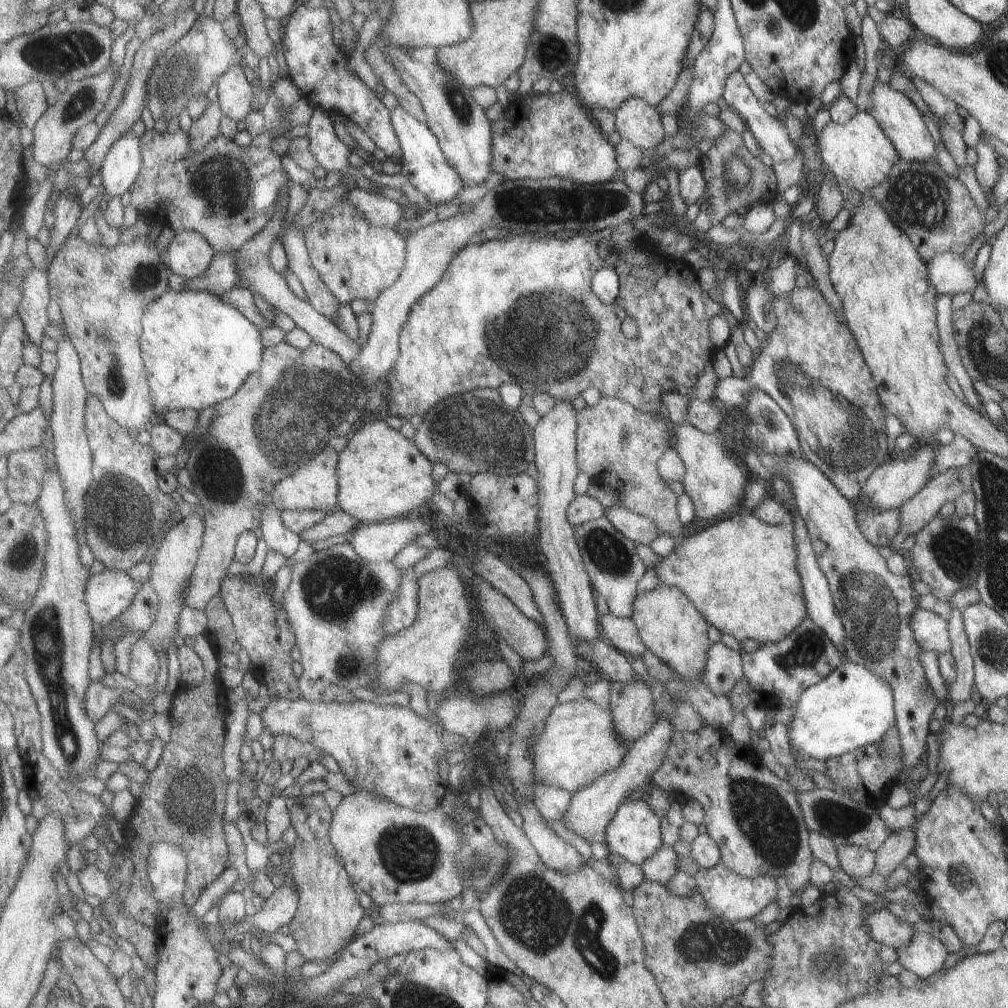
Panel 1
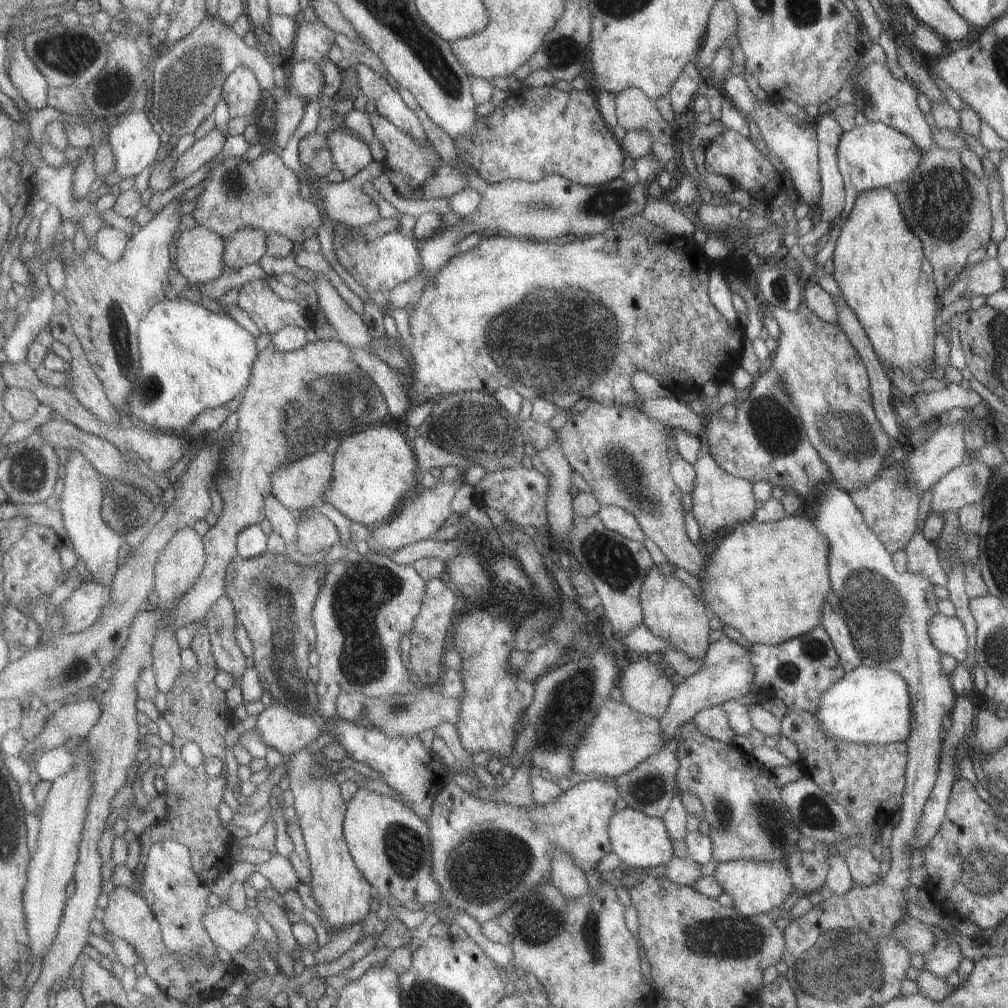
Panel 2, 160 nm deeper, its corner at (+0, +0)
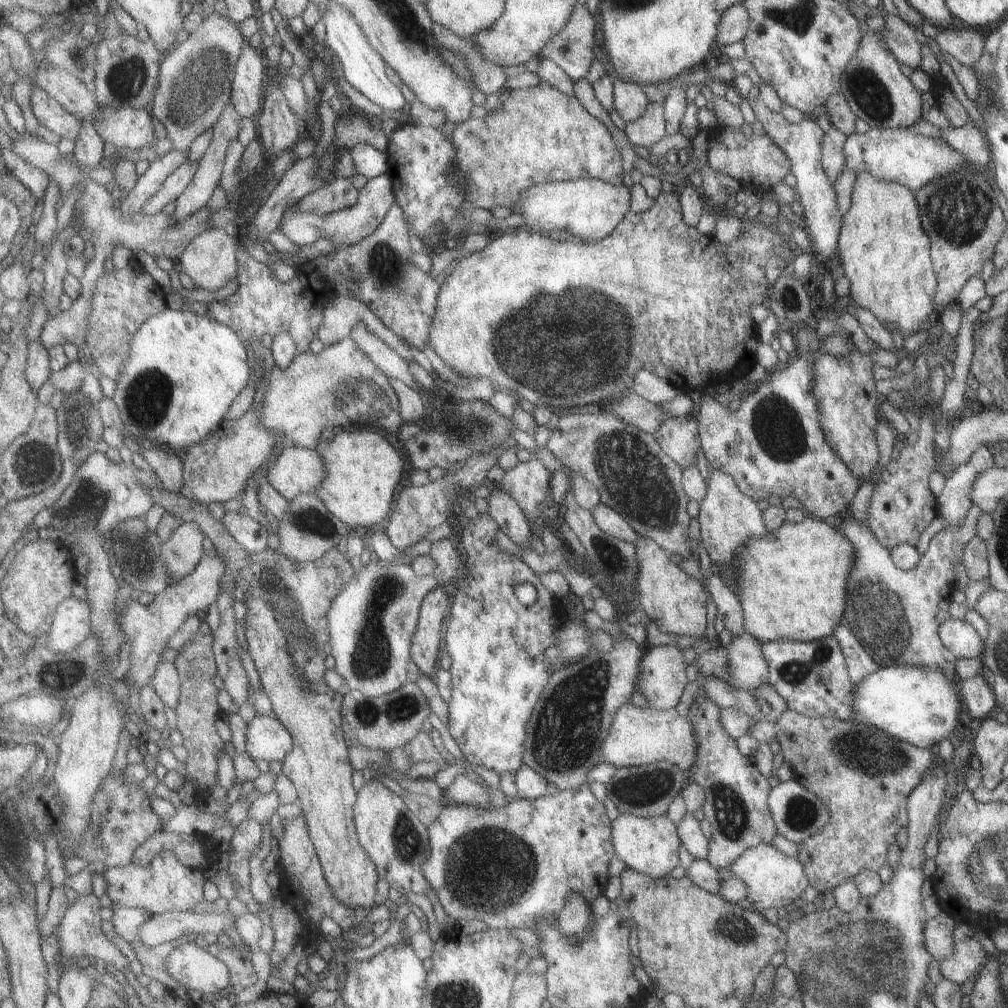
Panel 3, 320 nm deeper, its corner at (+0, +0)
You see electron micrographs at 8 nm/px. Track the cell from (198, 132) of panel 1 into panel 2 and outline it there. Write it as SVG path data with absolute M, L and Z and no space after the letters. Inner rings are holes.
M213 128L201 140L196 138L193 145L177 159L175 170L173 170L173 180L182 181L189 178L201 166L211 162L215 156L219 156L226 140L227 136L223 136L223 132L216 128Z

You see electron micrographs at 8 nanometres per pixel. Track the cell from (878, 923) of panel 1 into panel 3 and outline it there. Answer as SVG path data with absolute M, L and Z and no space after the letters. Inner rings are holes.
M941 911L933 918L928 918L923 924L923 948L932 959L943 960L945 956L951 956L953 941L951 933L955 921Z

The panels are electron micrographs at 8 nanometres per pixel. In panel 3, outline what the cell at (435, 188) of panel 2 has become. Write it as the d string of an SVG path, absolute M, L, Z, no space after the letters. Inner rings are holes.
M540 82L533 88L511 91L509 96L507 96L507 100L503 104L500 104L497 110L488 112L483 118L471 117L467 122L458 124L452 136L452 146L455 146L455 150L457 150L457 176L459 176L459 182L466 189L467 200L472 202L473 207L481 209L497 208L499 206L513 210L517 206L517 202L521 200L521 192L525 192L533 184L550 181L573 181L587 177L609 182L610 184L615 184L615 186L623 185L623 160L621 159L619 146L615 144L609 128L598 117L592 116L575 95L568 96L566 93L560 92L554 86L551 86L551 84L545 82Z

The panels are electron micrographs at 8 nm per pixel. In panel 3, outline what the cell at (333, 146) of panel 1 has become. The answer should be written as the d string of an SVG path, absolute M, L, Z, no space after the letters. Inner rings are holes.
M361 142L361 144L349 149L349 152L353 156L357 174L366 177L368 180L389 173L388 154L371 146L371 144Z

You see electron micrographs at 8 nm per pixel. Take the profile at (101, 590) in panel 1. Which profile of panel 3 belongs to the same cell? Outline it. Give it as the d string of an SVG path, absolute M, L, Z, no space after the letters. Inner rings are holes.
M67 598L58 607L49 635L43 640L57 652L71 652L92 634L89 598Z

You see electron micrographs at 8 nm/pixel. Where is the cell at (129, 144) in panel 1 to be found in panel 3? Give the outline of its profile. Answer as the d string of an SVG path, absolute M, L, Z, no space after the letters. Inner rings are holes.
M100 106L95 129L105 142L116 150L128 148L140 152L159 140L154 134L151 117L149 109Z

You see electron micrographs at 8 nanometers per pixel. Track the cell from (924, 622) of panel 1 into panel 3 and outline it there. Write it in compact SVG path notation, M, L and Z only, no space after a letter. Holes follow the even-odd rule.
M948 619L937 626L937 638L955 659L980 657L983 641L964 619Z

